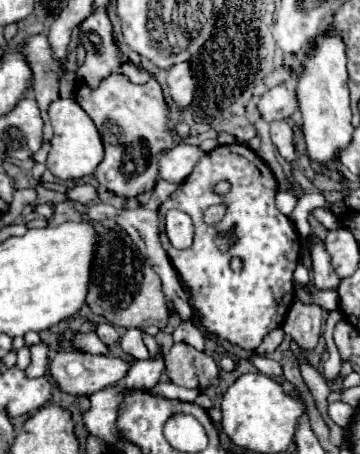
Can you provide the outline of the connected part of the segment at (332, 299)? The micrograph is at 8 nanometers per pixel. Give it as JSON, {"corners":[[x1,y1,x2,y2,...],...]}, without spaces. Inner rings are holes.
{"corners":[[338,288,316,292,314,302,320,304,324,310,338,310]]}

